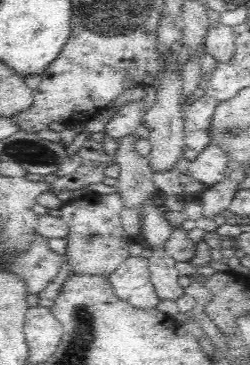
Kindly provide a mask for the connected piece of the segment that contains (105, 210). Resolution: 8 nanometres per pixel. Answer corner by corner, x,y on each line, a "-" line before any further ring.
117,192
111,195
89,193
61,207
59,217
68,224
65,273
108,278
120,269
120,265
130,257
128,247
133,241
122,228
120,214
124,209
123,198

